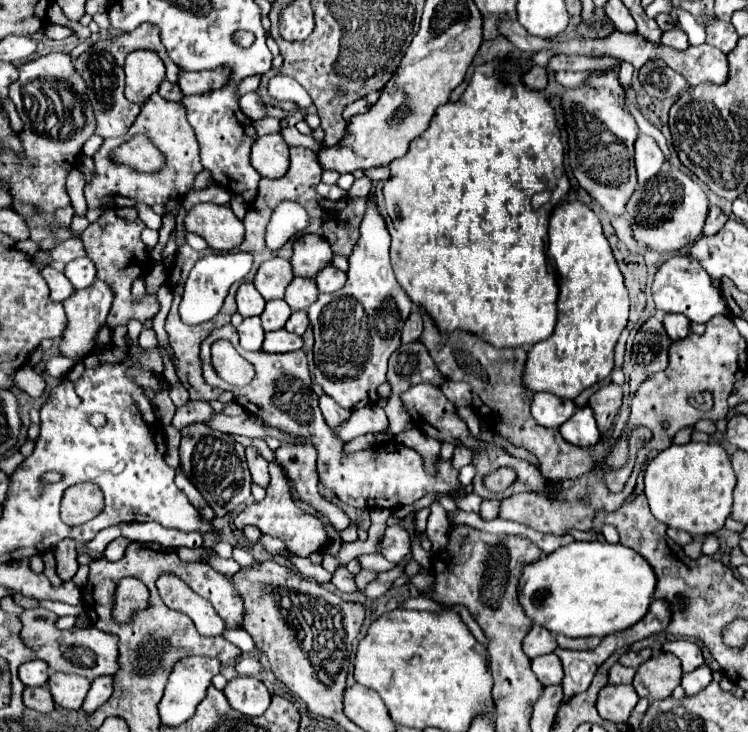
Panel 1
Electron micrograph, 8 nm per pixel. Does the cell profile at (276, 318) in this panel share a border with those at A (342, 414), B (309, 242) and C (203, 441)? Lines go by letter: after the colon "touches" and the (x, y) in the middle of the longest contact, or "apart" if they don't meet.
A: apart
B: apart
C: apart

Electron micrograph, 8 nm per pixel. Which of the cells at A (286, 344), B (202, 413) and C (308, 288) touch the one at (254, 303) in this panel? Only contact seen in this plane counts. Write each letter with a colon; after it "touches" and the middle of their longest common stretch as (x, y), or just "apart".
A: apart
B: apart
C: apart

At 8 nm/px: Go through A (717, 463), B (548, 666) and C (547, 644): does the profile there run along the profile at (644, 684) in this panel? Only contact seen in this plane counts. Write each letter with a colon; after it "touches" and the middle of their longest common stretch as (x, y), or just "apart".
A: apart
B: apart
C: apart

